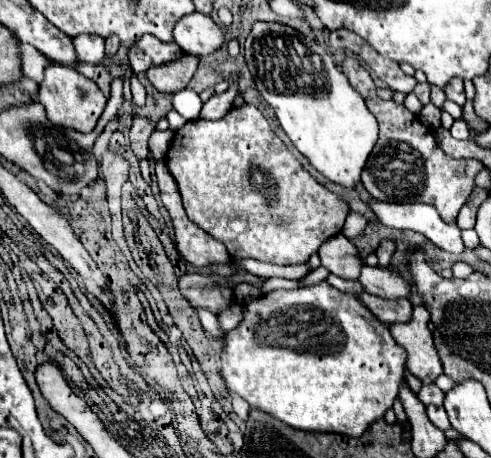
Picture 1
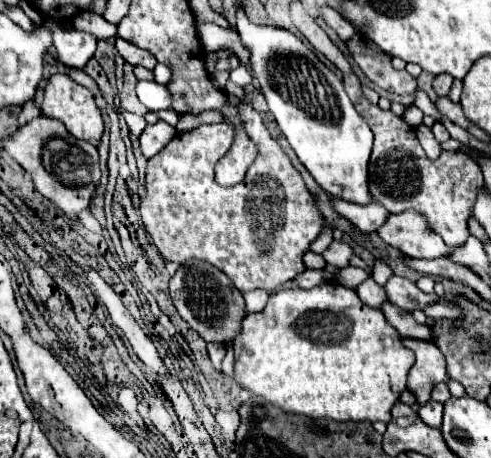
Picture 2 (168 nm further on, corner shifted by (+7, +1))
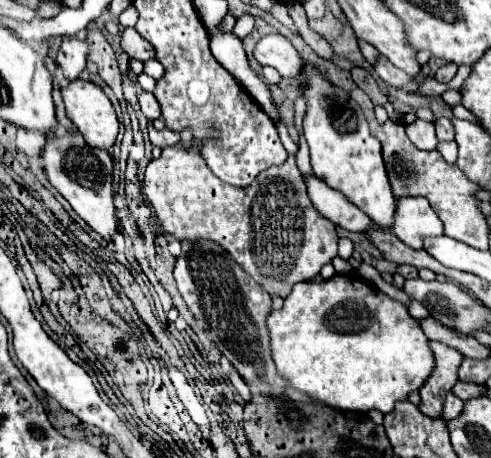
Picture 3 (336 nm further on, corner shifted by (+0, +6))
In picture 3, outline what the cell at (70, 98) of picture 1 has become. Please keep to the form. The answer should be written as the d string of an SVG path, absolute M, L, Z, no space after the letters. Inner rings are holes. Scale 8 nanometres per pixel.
M76 78L68 86L64 86L60 90L60 94L66 104L66 116L80 130L80 134L84 136L88 146L100 146L104 150L110 150L116 140L116 134L118 134L118 118L116 118L116 112L114 112L110 98L102 92L102 88L90 80Z

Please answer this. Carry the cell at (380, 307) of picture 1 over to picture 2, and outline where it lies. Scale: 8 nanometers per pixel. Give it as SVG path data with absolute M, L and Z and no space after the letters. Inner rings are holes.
M385 303L381 307L381 311L385 313L387 321L399 331L401 337L409 337L409 339L423 339L423 341L433 341L433 331L429 325L419 325L409 311L403 311L391 303Z

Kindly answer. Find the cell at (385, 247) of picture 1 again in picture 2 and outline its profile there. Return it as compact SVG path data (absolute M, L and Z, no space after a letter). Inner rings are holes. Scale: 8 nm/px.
M417 211L389 213L389 219L377 229L377 233L387 245L413 259L437 259L455 251L443 243L441 235L437 235Z

